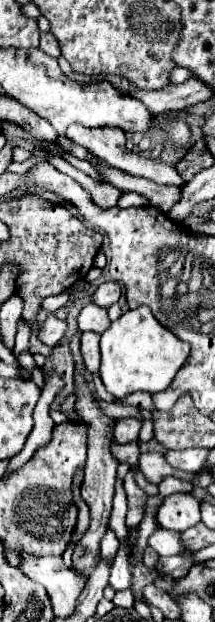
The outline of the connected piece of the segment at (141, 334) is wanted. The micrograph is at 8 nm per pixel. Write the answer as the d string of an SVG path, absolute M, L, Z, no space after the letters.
M147 307L129 309L101 333L101 367L99 375L107 391L125 397L133 391L157 393L169 387L179 367L189 355L189 343L169 333Z

